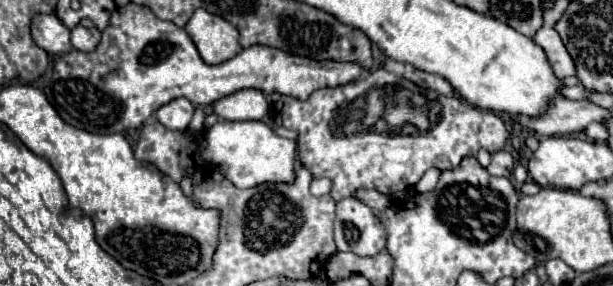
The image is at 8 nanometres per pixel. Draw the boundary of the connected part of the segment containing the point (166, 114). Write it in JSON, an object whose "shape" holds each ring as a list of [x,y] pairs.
{"shape":[[[176,98],[168,104],[164,104],[156,112],[156,116],[170,130],[186,130],[192,116],[194,116],[194,106],[188,98]]]}

